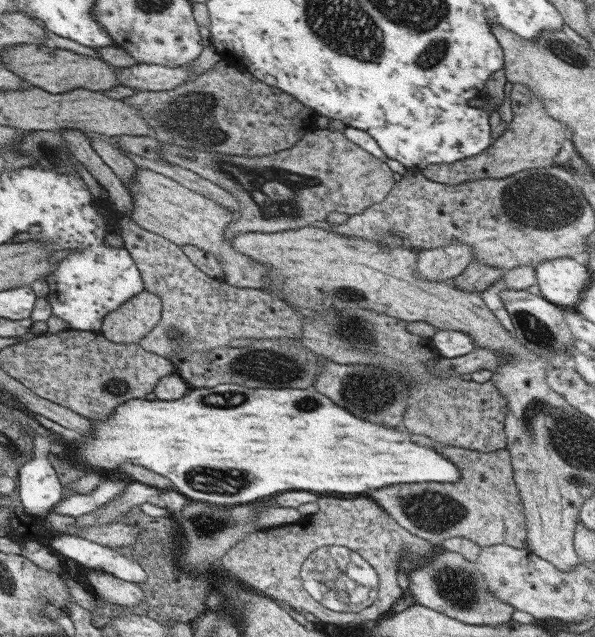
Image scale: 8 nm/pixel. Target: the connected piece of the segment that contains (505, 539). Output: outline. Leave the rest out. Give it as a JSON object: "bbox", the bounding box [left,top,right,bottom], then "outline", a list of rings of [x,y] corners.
{"bbox":[370,445,526,549],"outline":[[[438,445],[438,451],[448,455],[456,467],[460,467],[460,481],[454,485],[392,485],[372,491],[370,497],[388,509],[400,525],[416,537],[440,545],[450,537],[464,537],[476,543],[480,549],[488,545],[510,545],[514,549],[526,547],[526,525],[524,513],[520,511],[520,499],[516,493],[516,483],[510,471],[508,455],[482,455],[468,449]]]}

